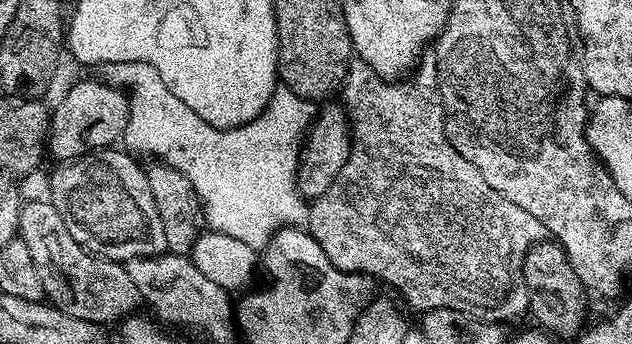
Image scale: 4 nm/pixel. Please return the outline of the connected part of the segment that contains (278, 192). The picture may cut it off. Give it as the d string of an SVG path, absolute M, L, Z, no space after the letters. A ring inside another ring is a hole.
M114 62L105 65L103 70L103 77L111 85L123 88L128 93L128 123L124 129L123 145L137 155L153 154L164 161L161 163L165 167L186 176L200 197L203 217L208 217L207 225L211 229L226 236L234 236L234 240L242 240L242 244L264 248L272 241L273 234L285 229L286 224L300 228L307 223L309 203L297 189L296 172L300 168L306 135L318 113L317 107L308 99L278 88L272 94L268 107L254 120L232 130L215 130L206 124L206 120L202 120L202 116L198 116L198 112L186 108L186 104L182 104L182 100L178 100L178 96L174 96L166 84L162 84L162 76L158 76L158 72L154 72L148 62ZM252 198L260 198L260 210L252 210Z

